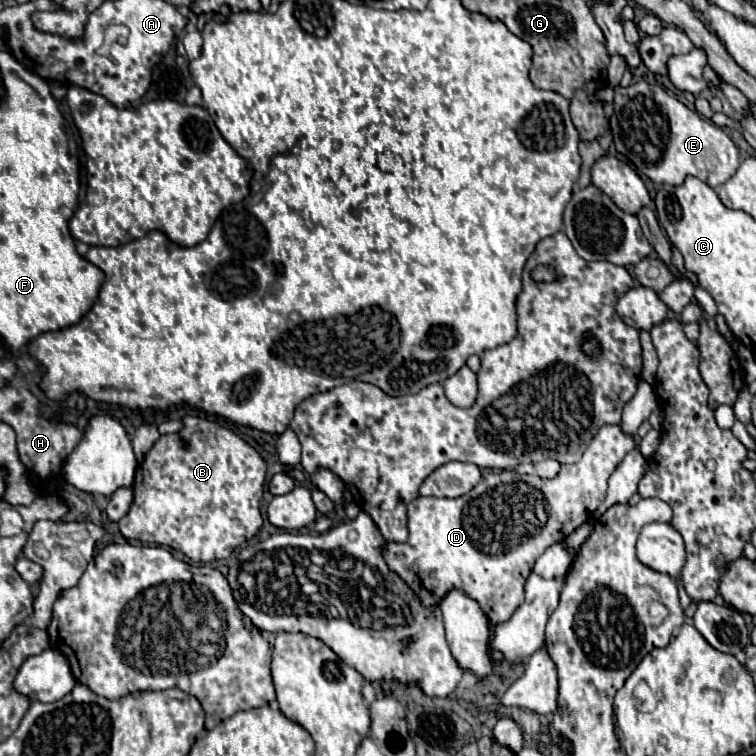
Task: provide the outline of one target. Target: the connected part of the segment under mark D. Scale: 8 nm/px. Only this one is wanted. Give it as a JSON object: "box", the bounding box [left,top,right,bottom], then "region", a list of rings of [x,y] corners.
{"box":[381,425,635,637],"region":[[[603,425],[585,449],[581,461],[575,465],[563,465],[561,473],[555,479],[541,479],[537,485],[531,485],[531,479],[521,479],[513,485],[513,471],[503,471],[489,473],[467,495],[461,495],[457,499],[417,497],[407,505],[407,543],[389,543],[385,545],[385,549],[381,549],[381,555],[391,571],[395,571],[415,591],[423,607],[439,605],[453,589],[459,589],[467,597],[475,599],[489,619],[493,637],[493,629],[499,623],[511,619],[515,609],[523,605],[525,581],[533,571],[535,559],[547,547],[559,543],[557,531],[561,531],[559,539],[567,537],[591,517],[591,513],[597,509],[599,501],[603,501],[607,493],[607,479],[633,447],[635,441],[627,437],[619,425]]]}

